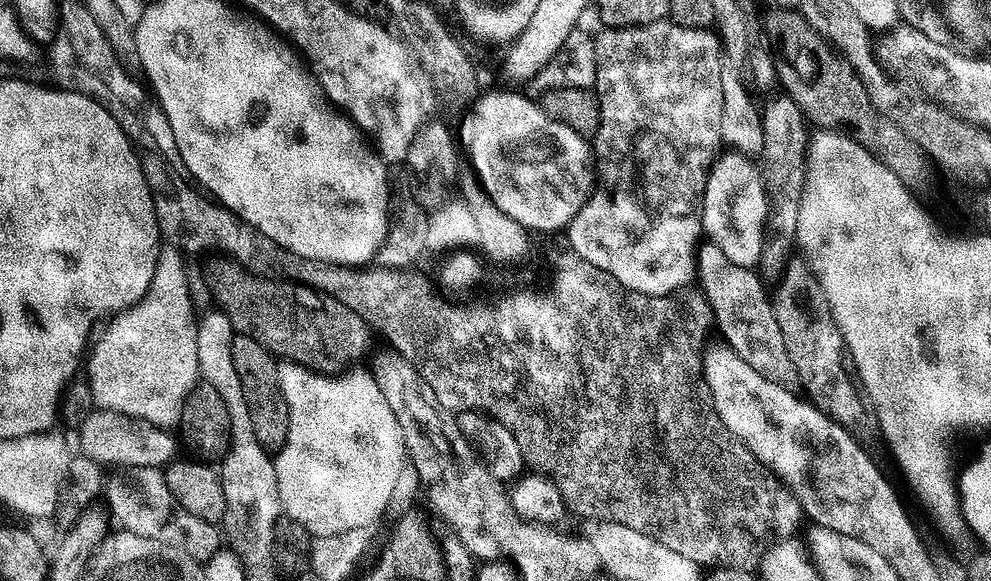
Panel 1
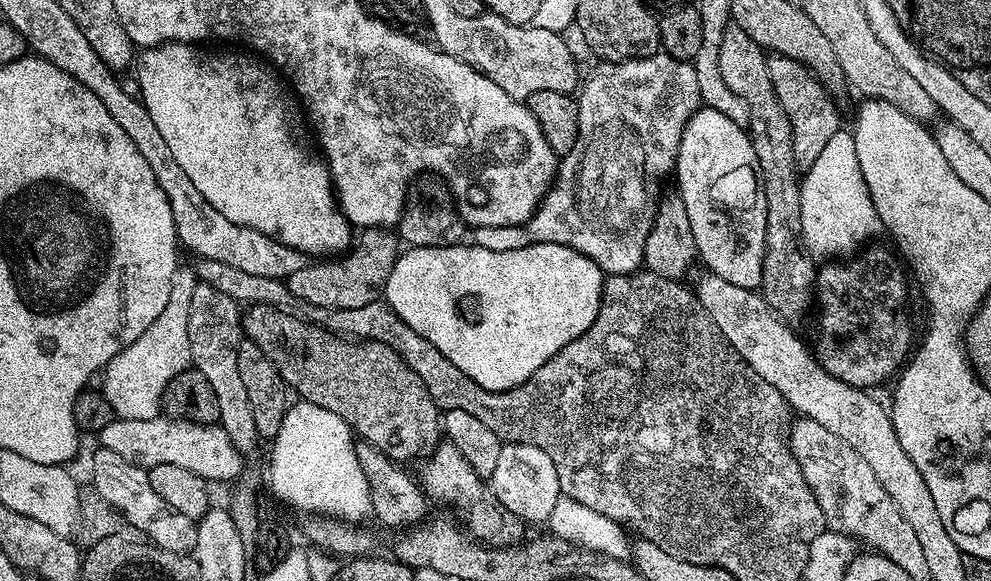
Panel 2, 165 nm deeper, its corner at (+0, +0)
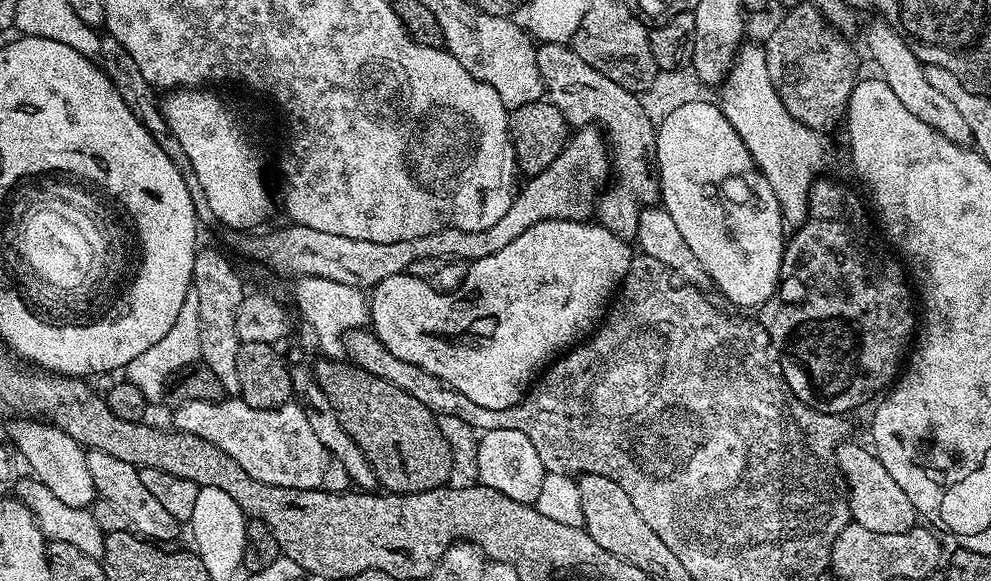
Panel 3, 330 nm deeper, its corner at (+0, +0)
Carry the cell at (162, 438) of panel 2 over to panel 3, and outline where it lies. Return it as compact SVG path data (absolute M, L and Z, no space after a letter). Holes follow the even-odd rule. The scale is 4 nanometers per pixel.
M225 398L218 402L186 402L175 405L171 427L177 432L194 434L198 438L206 438L206 442L214 442L218 450L226 450L250 478L258 482L266 482L270 486L283 488L318 488L324 483L324 476L330 467L330 457L327 450L318 442L310 422L306 422L306 414L299 403L289 402L277 408L258 410L246 406L246 402L239 398Z

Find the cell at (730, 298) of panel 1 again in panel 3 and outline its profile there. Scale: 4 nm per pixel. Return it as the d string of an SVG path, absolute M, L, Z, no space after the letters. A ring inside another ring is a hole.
M541 43L536 48L536 61L547 99L562 110L569 125L588 126L595 122L602 129L610 149L611 167L615 175L616 172L620 175L620 184L613 183L612 193L603 197L602 223L621 240L635 241L641 211L638 206L652 206L661 199L660 173L655 161L657 125L646 118L637 93L618 86L618 82L610 82L606 74L598 74L598 70L586 66L568 44Z

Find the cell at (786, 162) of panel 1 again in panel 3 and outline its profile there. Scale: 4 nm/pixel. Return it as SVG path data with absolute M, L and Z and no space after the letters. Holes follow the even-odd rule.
M802 2L796 8L783 13L784 21L762 44L766 70L782 98L782 106L802 126L813 128L817 134L824 134L827 128L845 119L848 99L854 90L856 73L856 52L849 37L840 32L810 2Z

